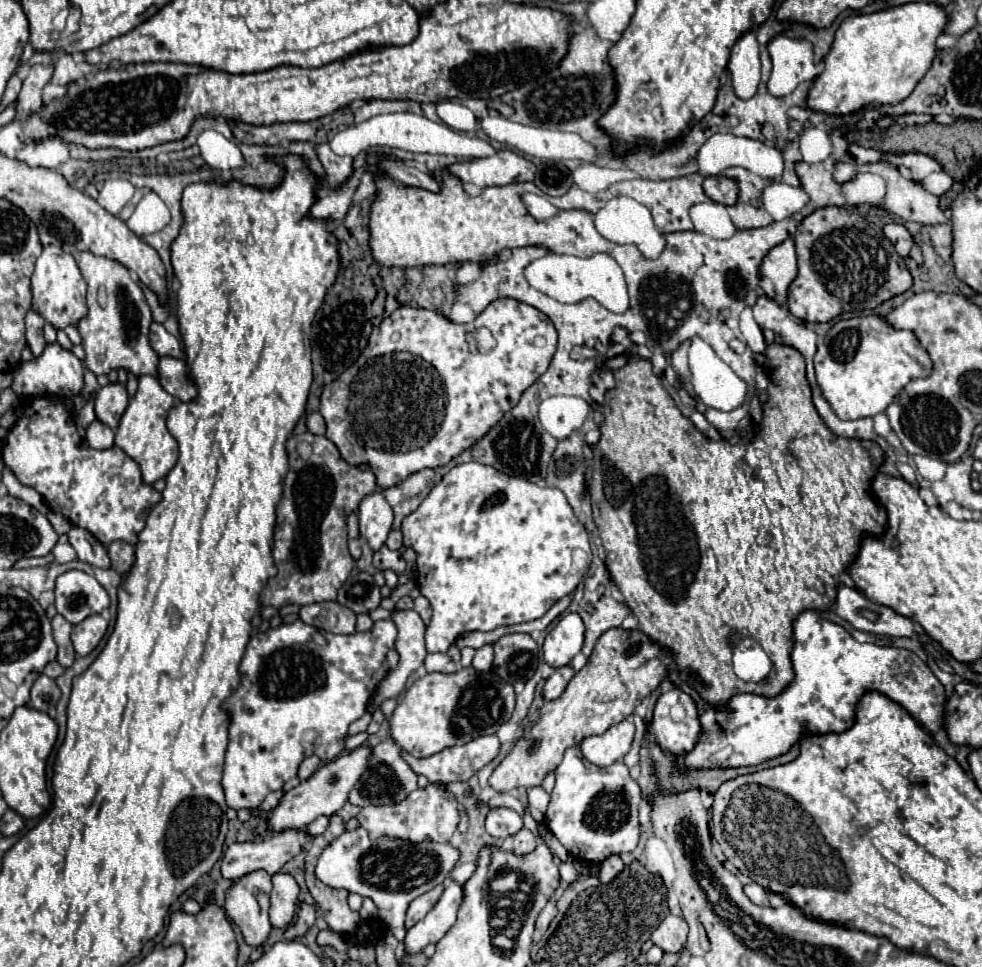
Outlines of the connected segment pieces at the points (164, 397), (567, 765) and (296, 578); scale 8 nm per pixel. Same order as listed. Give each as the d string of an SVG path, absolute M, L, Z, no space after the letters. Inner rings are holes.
M144 374L138 378L138 390L134 398L130 400L128 408L124 410L120 424L116 428L114 444L120 446L130 458L138 462L146 484L154 484L158 478L164 478L178 458L176 440L168 434L168 428L166 428L168 406L172 406L172 402L174 398L160 386L160 382L154 376Z
M574 746L568 748L564 760L554 770L556 784L546 810L546 826L558 842L582 862L600 864L610 854L632 852L638 844L638 806L642 800L638 782L630 776L624 762L608 768L590 764Z
M310 432L292 436L288 452L290 470L284 480L284 496L276 508L276 540L280 544L272 546L278 574L270 578L260 594L262 606L274 606L278 610L286 604L306 606L336 600L336 590L356 566L346 544L346 518L358 508L364 496L376 490L374 474L344 462L338 448L326 436L314 436ZM300 442L312 446L312 454L306 460L296 450Z

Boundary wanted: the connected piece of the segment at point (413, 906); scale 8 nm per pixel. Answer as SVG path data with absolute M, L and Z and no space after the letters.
M438 884L438 886L434 886L430 892L414 898L414 900L410 902L410 906L408 906L408 916L406 916L406 928L414 926L420 918L424 918L424 916L434 908L434 904L438 902L438 898L442 896L442 890L444 890L444 884Z

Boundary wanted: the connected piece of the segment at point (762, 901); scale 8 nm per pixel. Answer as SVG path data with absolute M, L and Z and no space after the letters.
M752 882L752 884L744 886L744 892L746 892L746 894L748 894L748 898L752 898L752 902L756 902L758 906L770 906L770 902L768 902L770 892L768 892L766 888L762 888L760 884Z

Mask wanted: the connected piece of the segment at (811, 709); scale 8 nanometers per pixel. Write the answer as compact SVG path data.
M816 610L802 612L792 624L792 640L794 648L790 652L790 660L794 666L794 680L774 698L764 698L758 694L736 694L728 700L726 706L710 708L700 716L702 736L696 748L684 754L682 768L728 768L728 766L754 766L776 758L790 750L794 742L800 740L800 734L814 732L844 732L854 722L854 708L860 696L868 690L876 690L886 694L900 706L908 710L914 720L920 720L932 734L942 728L942 706L946 702L946 694L942 684L936 680L932 670L910 650L896 646L878 646L872 642L856 642L848 630L840 624L834 624L820 616Z

